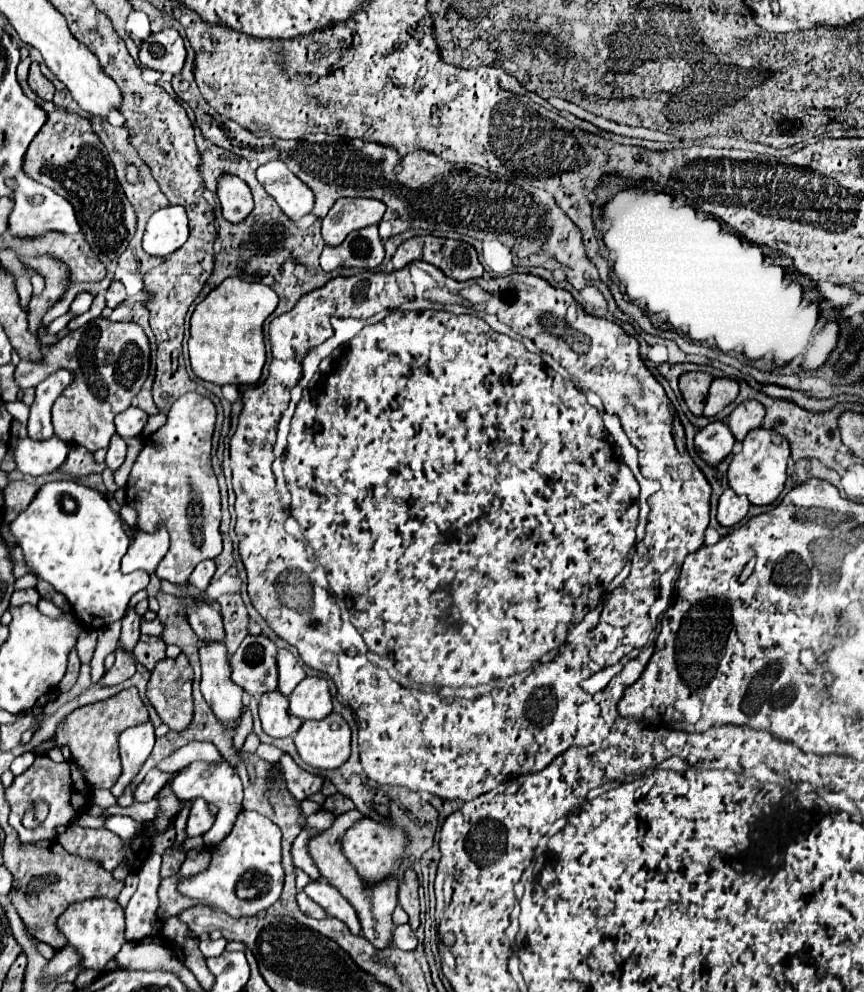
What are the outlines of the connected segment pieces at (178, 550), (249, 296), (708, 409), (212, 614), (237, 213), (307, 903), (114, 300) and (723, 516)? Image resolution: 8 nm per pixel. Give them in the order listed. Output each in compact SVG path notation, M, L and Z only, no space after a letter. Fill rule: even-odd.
M198 393L182 395L168 411L168 421L148 437L126 485L126 503L138 513L138 527L152 533L164 525L170 533L170 549L156 575L182 585L204 559L216 559L222 551L220 537L220 487L210 463L210 445L216 423L212 401Z
M238 277L226 279L200 301L190 319L190 365L196 377L224 385L254 385L264 369L266 351L262 337L262 323L276 309L278 295L262 285L248 283Z
M714 379L706 397L706 407L704 407L704 415L706 417L714 417L716 413L720 413L728 403L732 403L738 395L738 381L734 379Z
M198 605L196 609L188 609L188 623L204 643L224 643L224 623L220 613L212 605Z
M224 173L218 177L218 199L222 205L224 219L230 223L238 223L248 217L254 207L248 185L232 173Z
M298 891L296 901L298 901L298 907L302 909L302 913L306 913L308 917L314 917L314 919L324 919L326 917L326 911L320 905L316 905L312 899L308 899L308 895L304 895L302 891Z
M112 281L108 291L106 291L106 301L108 301L108 307L118 307L122 301L126 299L126 289L120 281Z
M728 487L722 495L720 495L720 503L718 503L718 521L720 525L732 527L736 523L740 523L746 513L750 509L750 501L746 497L740 497L736 493L732 493L732 489Z

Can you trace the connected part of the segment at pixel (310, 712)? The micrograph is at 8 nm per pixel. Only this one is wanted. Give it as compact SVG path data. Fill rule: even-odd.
M306 677L292 691L290 713L300 719L324 719L332 711L332 697L324 677Z

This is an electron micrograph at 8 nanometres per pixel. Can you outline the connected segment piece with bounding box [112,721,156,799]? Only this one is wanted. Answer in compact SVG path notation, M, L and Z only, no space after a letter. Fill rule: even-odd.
M144 723L144 725L136 725L126 729L120 735L120 757L122 757L122 775L116 781L116 785L112 787L112 795L118 799L124 789L132 783L132 779L140 773L142 765L146 763L146 759L150 757L152 749L154 749L154 727L152 723Z

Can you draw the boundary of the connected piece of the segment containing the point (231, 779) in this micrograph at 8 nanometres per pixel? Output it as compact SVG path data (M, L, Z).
M196 761L196 763L188 765L182 773L178 773L174 777L174 781L170 783L170 787L172 787L174 795L180 801L202 797L208 803L214 803L218 807L218 813L213 826L203 835L204 843L208 847L210 845L216 845L218 841L222 841L232 831L238 813L243 809L242 800L244 797L244 789L242 789L242 781L240 781L240 777L236 775L236 771L226 761L220 763L220 765L208 765L208 763Z

